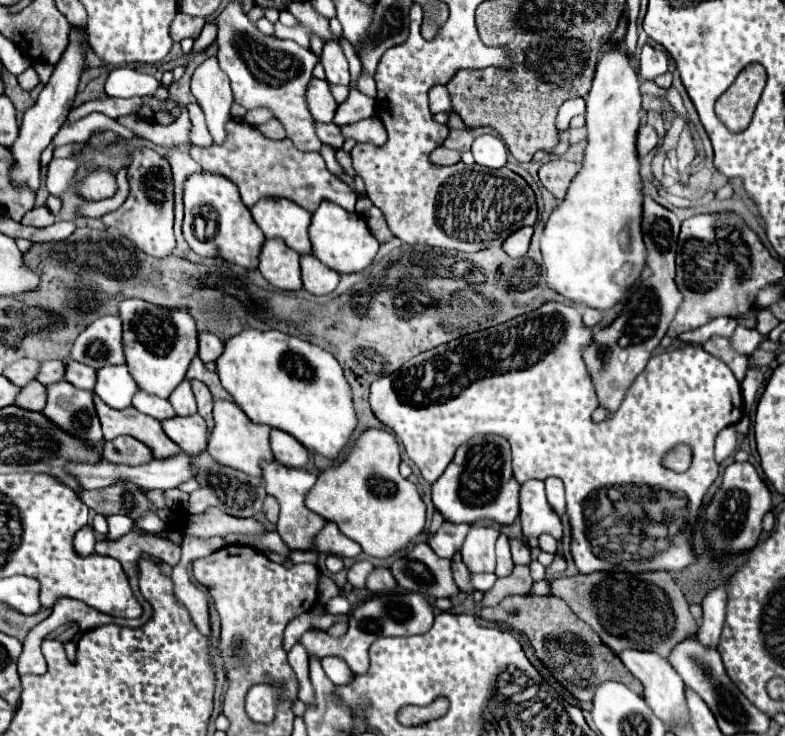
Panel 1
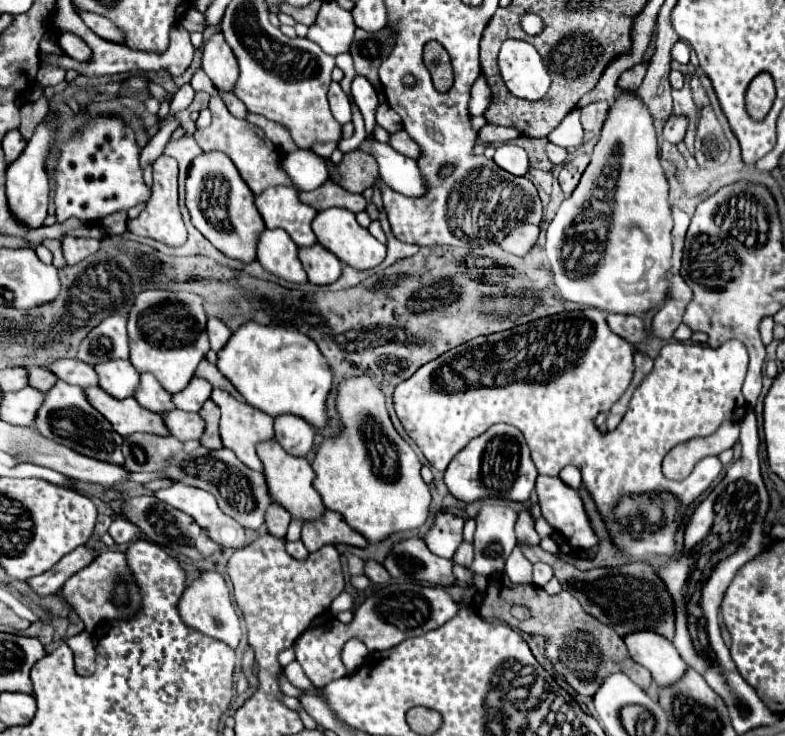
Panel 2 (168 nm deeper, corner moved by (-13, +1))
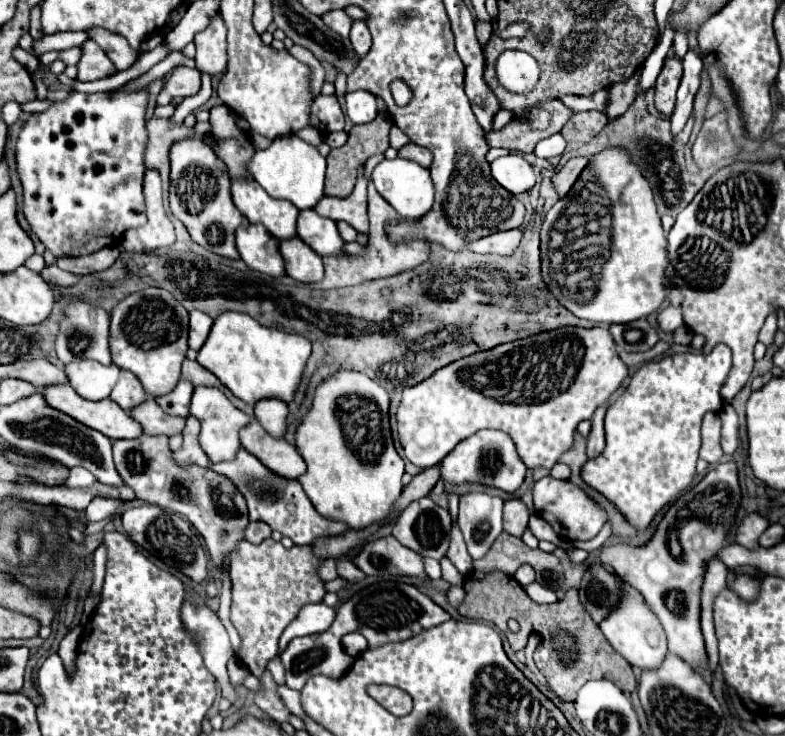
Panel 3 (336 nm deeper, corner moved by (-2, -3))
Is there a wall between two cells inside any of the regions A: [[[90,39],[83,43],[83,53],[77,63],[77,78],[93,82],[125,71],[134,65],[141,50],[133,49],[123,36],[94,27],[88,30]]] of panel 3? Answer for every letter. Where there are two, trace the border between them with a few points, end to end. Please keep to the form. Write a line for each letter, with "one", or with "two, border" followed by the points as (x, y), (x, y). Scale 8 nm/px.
A: two, border (90, 38), (99, 46), (117, 70)

